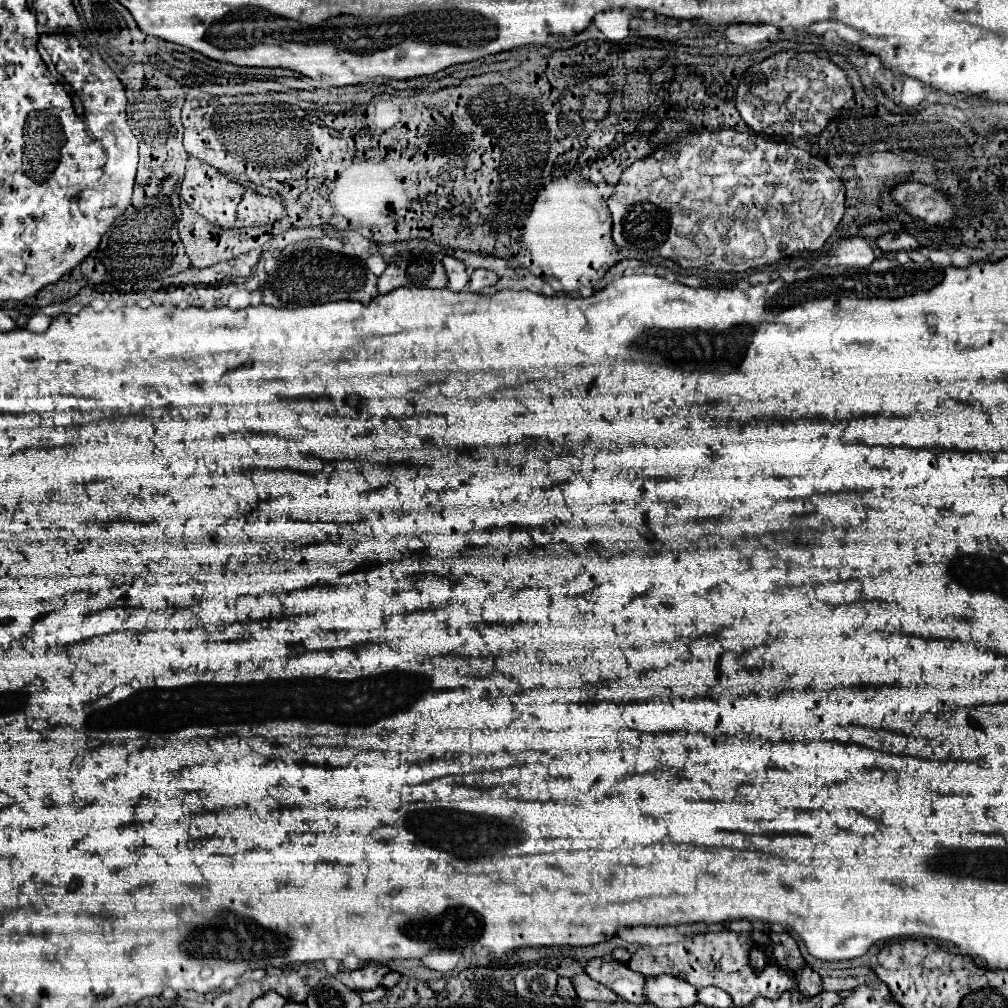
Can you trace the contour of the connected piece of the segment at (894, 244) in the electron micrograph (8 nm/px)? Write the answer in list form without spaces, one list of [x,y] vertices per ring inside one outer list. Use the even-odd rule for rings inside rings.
[[[885,232],[883,236],[877,238],[877,246],[883,252],[911,252],[919,248],[919,242],[915,236],[907,234],[907,232]]]

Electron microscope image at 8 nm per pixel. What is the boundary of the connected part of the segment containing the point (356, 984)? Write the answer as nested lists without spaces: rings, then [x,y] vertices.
[[[369,964],[367,968],[359,968],[353,972],[347,972],[347,986],[351,990],[373,990],[379,986],[381,978],[389,972],[387,966],[381,964]]]

